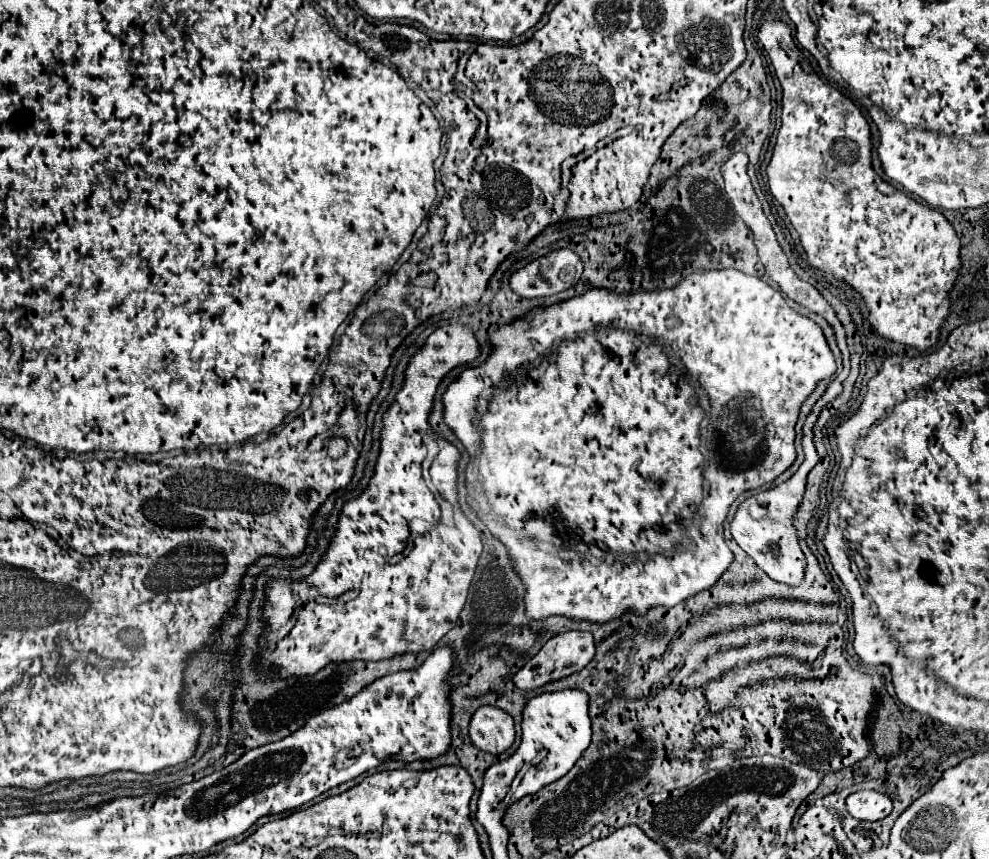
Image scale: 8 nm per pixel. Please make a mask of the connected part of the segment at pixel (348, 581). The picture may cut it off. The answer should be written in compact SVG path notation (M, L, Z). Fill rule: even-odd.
M447 325L447 327L441 327L441 329L437 329L437 331L427 339L425 347L423 347L417 355L413 355L413 359L411 359L411 363L409 363L409 367L407 367L407 371L405 371L405 375L407 375L407 377L405 377L405 385L403 385L403 389L401 389L399 395L397 395L397 403L391 405L389 411L387 411L385 417L383 417L385 427L383 427L383 431L381 431L381 453L379 453L379 459L377 459L375 475L371 477L369 487L365 489L365 493L363 493L361 497L357 497L357 499L353 499L353 501L349 501L349 503L343 505L343 513L341 513L341 517L339 517L337 535L335 535L333 543L329 545L329 551L325 553L323 561L321 561L319 567L313 571L313 575L309 575L305 581L297 581L297 583L291 583L291 581L271 581L271 585L267 587L267 599L265 599L265 611L263 611L263 615L265 615L267 621L269 621L269 629L267 629L265 637L261 639L263 665L265 665L265 667L275 665L279 677L289 677L289 675L313 675L313 673L317 673L319 669L323 669L327 663L333 663L333 661L337 661L337 663L339 663L339 661L351 661L351 659L381 661L381 659L389 659L389 657L395 657L395 655L401 655L401 653L427 651L427 649L433 649L433 647L437 645L437 641L439 641L449 629L453 629L453 625L455 625L455 621L457 621L457 617L459 617L459 611L461 611L463 605L465 605L467 591L469 591L471 579L473 579L473 575L475 575L479 555L481 555L481 551L483 551L483 541L481 541L481 533L477 531L477 527L465 517L465 513L463 513L461 509L457 509L457 515L453 517L453 527L447 527L447 525L445 525L445 571L431 571L431 573L405 571L405 569L401 567L401 561L399 561L399 559L403 559L403 557L395 557L395 555L399 555L399 553L403 553L403 551L407 549L409 519L413 519L413 517L421 517L421 519L427 519L427 521L439 521L439 519L441 519L441 507L439 507L439 503L435 501L435 497L433 497L433 493L429 491L429 487L425 485L425 481L423 481L423 471L421 471L421 463L423 463L425 457L427 457L427 449L425 449L425 443L423 443L423 439L425 439L427 435L435 437L435 441L441 445L441 453L439 453L439 457L435 459L433 465L437 465L437 469L439 469L439 465L443 463L445 489L457 489L457 467L459 467L459 461L461 461L461 451L459 451L453 443L449 443L447 439L439 437L439 435L433 431L433 427L429 425L429 415L431 415L431 411L433 411L433 401L435 401L435 393L437 393L439 383L441 383L455 367L465 365L465 363L471 363L471 361L475 361L479 355L481 355L479 341L477 341L475 335L473 335L467 327L463 327L463 325ZM275 627L289 627L289 631L285 633L285 637L281 637L281 639L277 641L277 637L275 637L275 631L277 631L277 629L275 629Z

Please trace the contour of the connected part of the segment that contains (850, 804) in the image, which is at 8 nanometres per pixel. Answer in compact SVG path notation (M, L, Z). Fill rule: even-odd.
M857 791L855 797L849 795L845 803L847 803L847 811L851 813L851 817L861 819L861 821L885 819L893 809L891 799L877 791Z

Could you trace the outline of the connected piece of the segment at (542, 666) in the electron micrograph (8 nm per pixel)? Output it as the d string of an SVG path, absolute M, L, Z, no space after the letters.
M567 631L561 635L551 637L541 651L531 657L523 667L514 675L514 684L525 691L533 691L539 689L547 683L559 681L563 677L569 677L573 673L579 673L583 667L587 667L587 663L593 659L595 655L595 643L593 643L593 635L589 631Z

